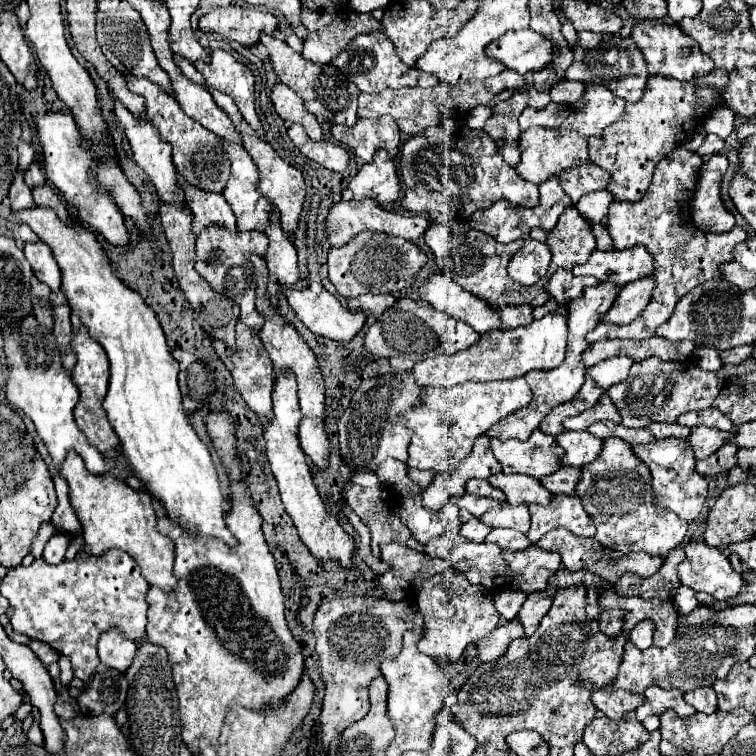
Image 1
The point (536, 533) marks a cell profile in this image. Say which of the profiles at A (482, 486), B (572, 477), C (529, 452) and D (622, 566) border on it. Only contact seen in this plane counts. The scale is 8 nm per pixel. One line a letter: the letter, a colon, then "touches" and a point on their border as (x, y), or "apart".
A: apart
B: touches (563, 493)
C: apart
D: touches (567, 529)

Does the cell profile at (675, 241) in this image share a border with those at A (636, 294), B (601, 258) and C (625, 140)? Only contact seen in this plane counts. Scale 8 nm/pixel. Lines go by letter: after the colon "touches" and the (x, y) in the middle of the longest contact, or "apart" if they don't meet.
A: touches (639, 314)
B: touches (647, 249)
C: touches (651, 178)

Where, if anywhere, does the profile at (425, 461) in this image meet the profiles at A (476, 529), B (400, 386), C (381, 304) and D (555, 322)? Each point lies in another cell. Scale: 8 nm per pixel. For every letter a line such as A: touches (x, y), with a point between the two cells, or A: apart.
A: apart
B: touches (407, 426)
C: apart
D: touches (472, 381)

